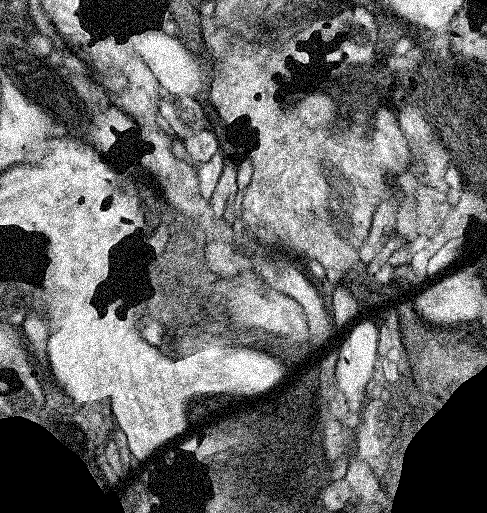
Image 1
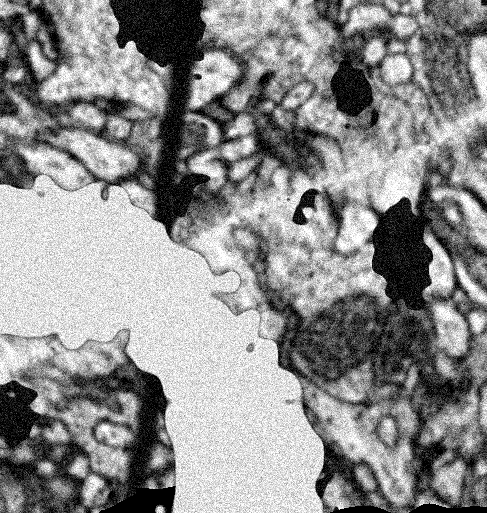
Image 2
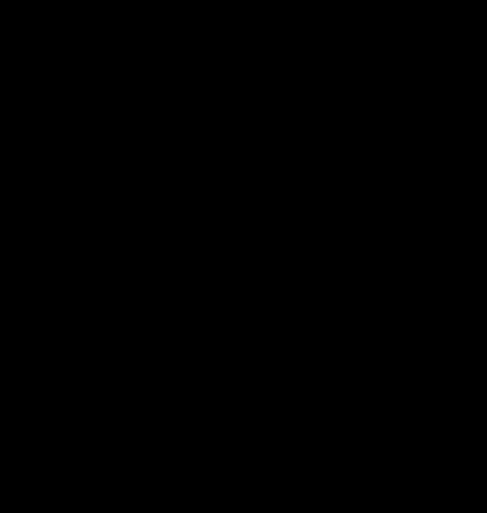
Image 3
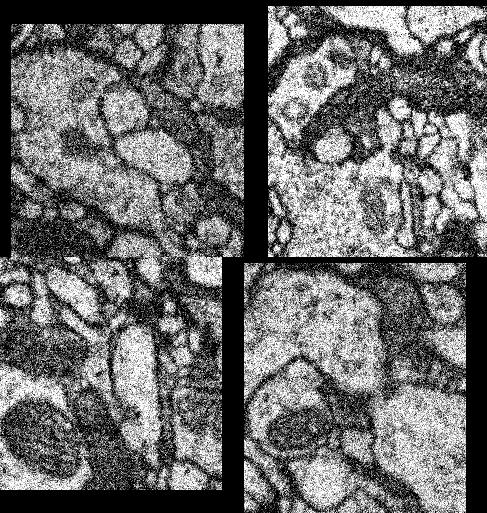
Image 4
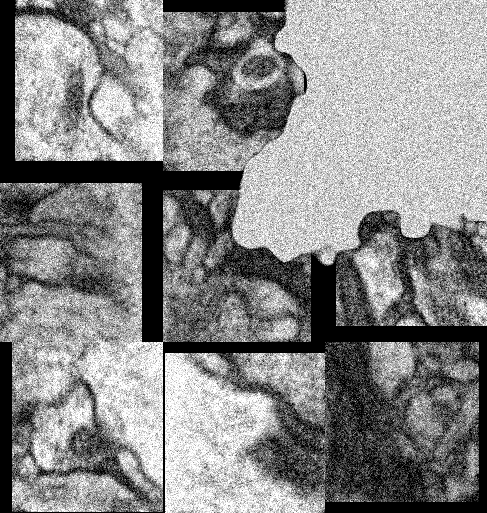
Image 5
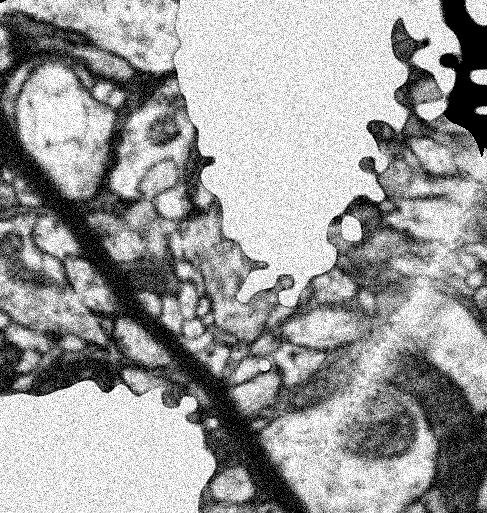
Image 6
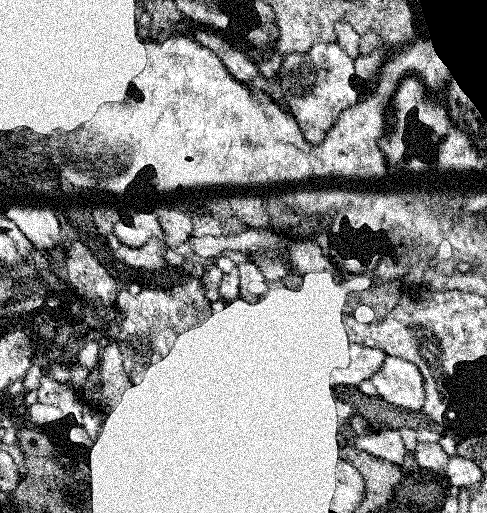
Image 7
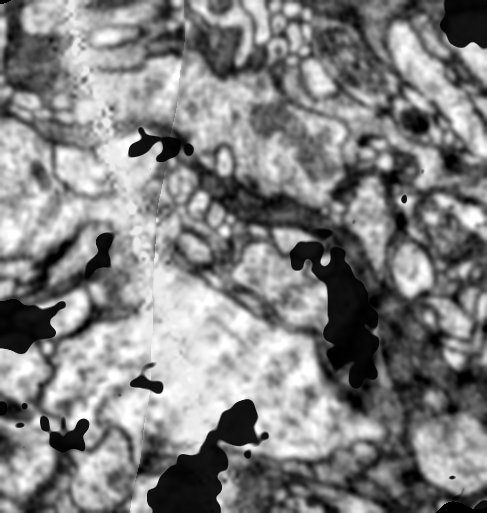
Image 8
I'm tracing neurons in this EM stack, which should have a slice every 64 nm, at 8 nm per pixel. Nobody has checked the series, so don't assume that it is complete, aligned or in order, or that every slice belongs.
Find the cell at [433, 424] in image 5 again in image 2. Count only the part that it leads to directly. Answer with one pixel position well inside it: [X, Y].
[452, 327]

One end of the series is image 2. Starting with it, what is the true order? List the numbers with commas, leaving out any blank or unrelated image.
2, 8, 5, 7, 1, 4, 6

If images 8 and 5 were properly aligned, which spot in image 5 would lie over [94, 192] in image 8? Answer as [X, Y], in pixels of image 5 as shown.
[119, 135]

